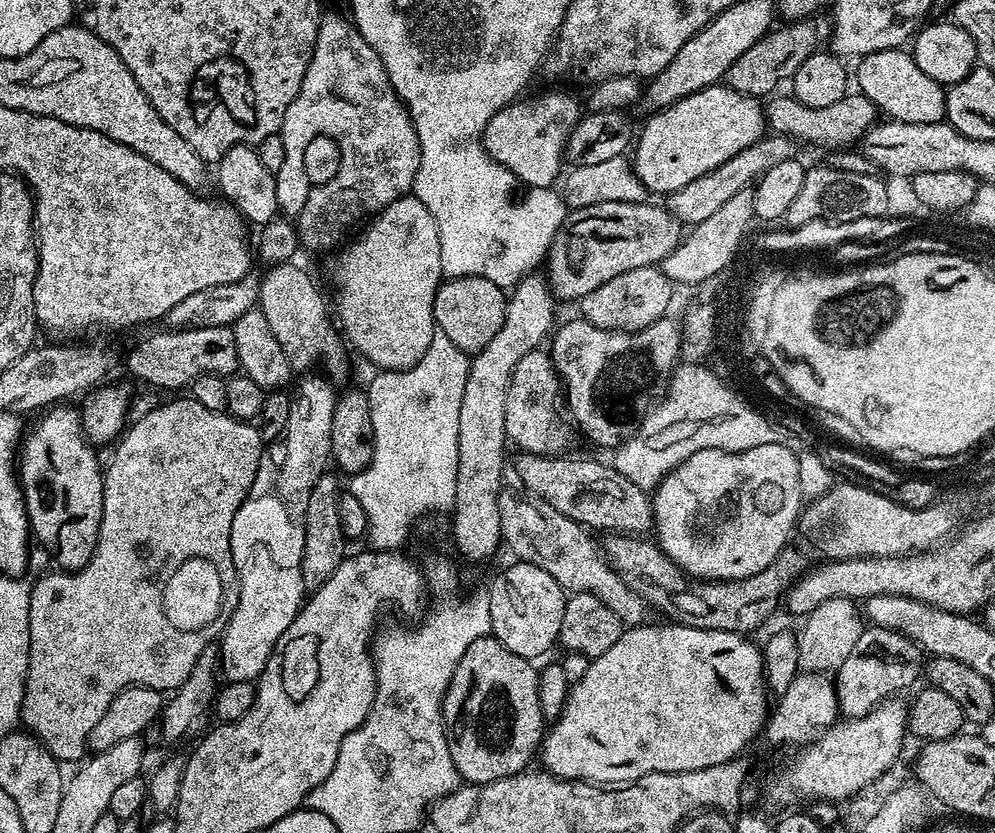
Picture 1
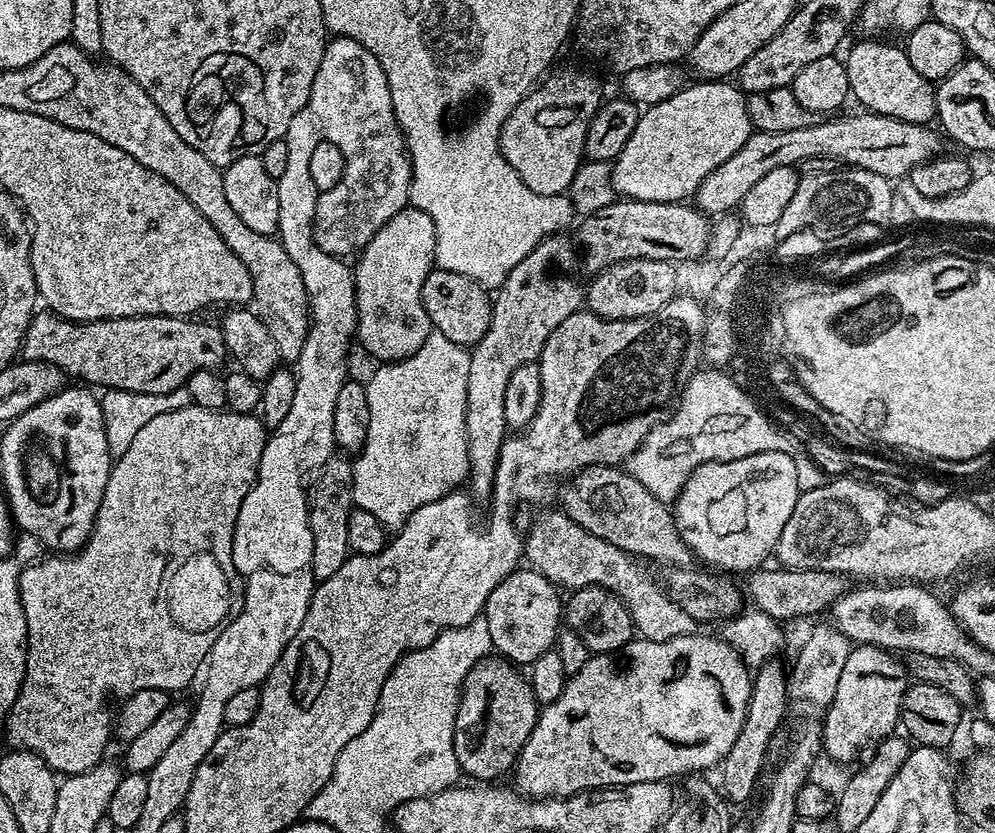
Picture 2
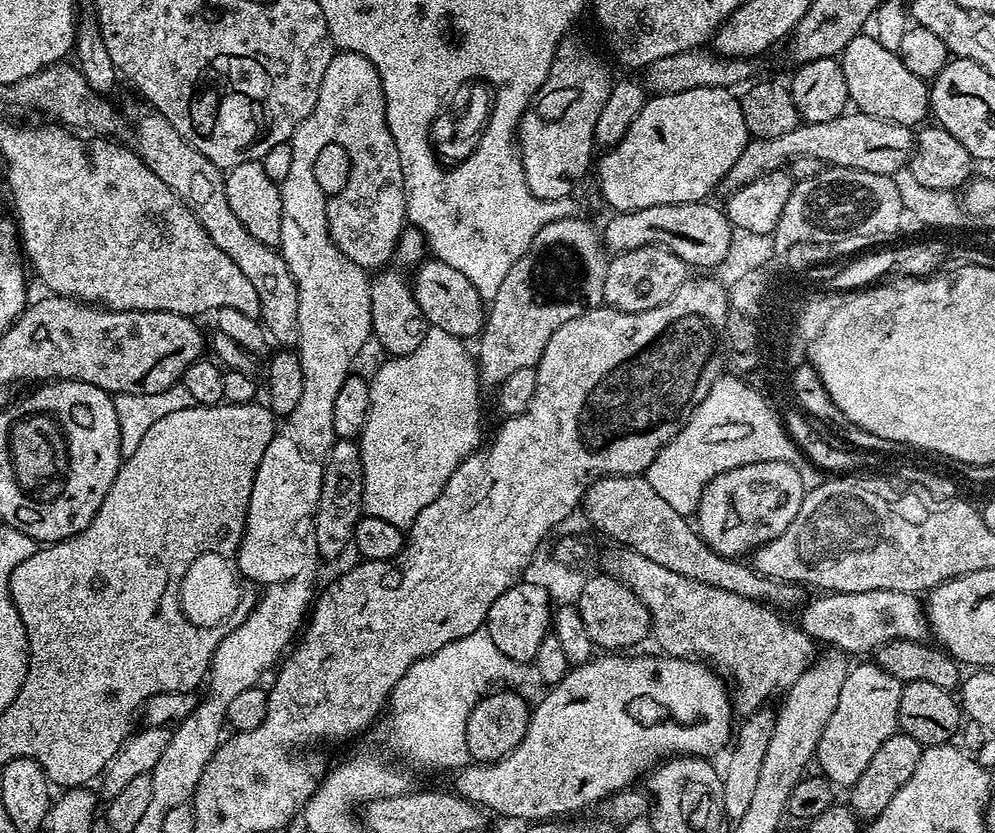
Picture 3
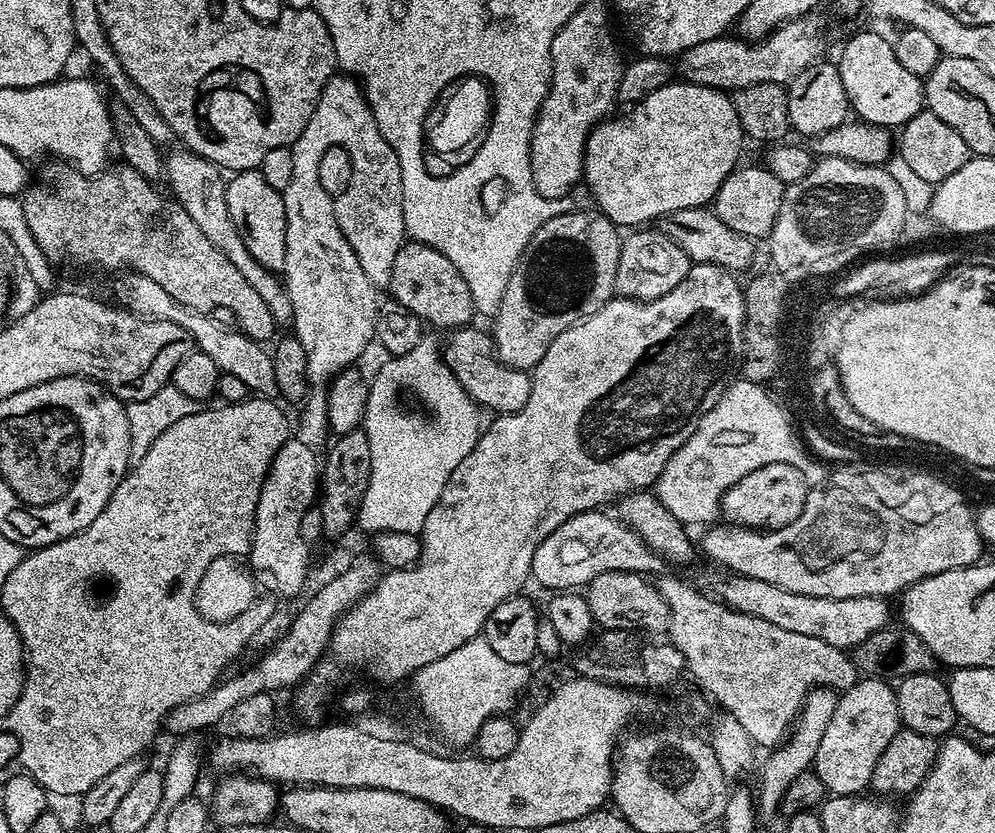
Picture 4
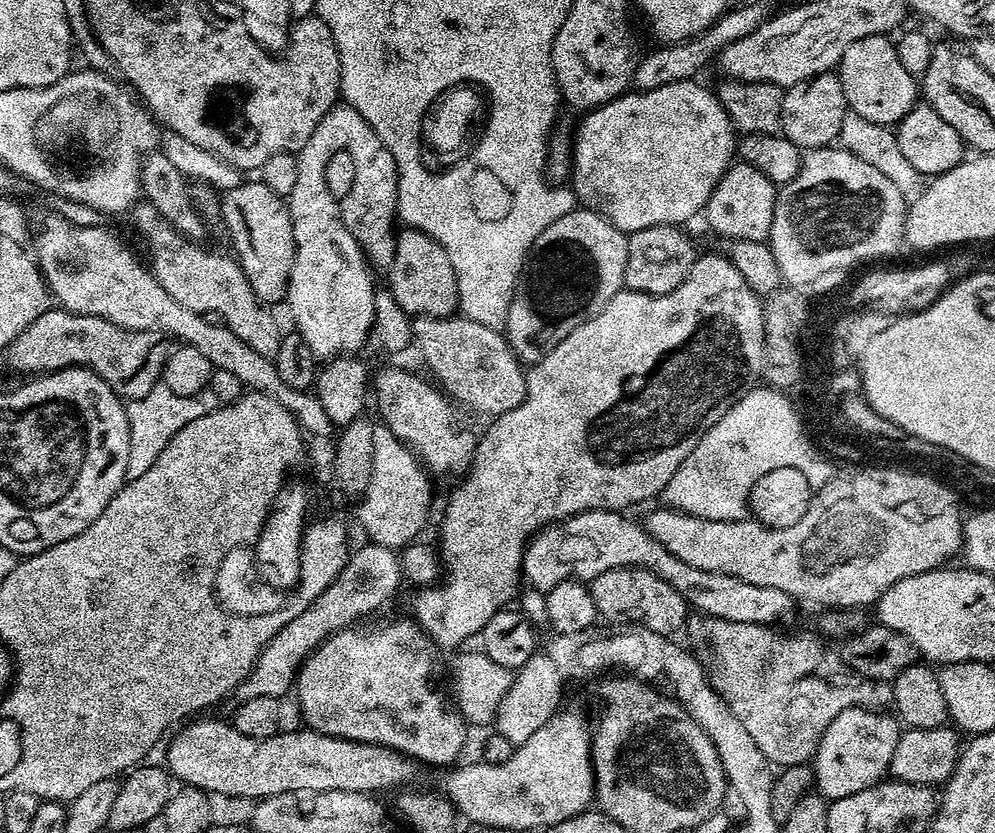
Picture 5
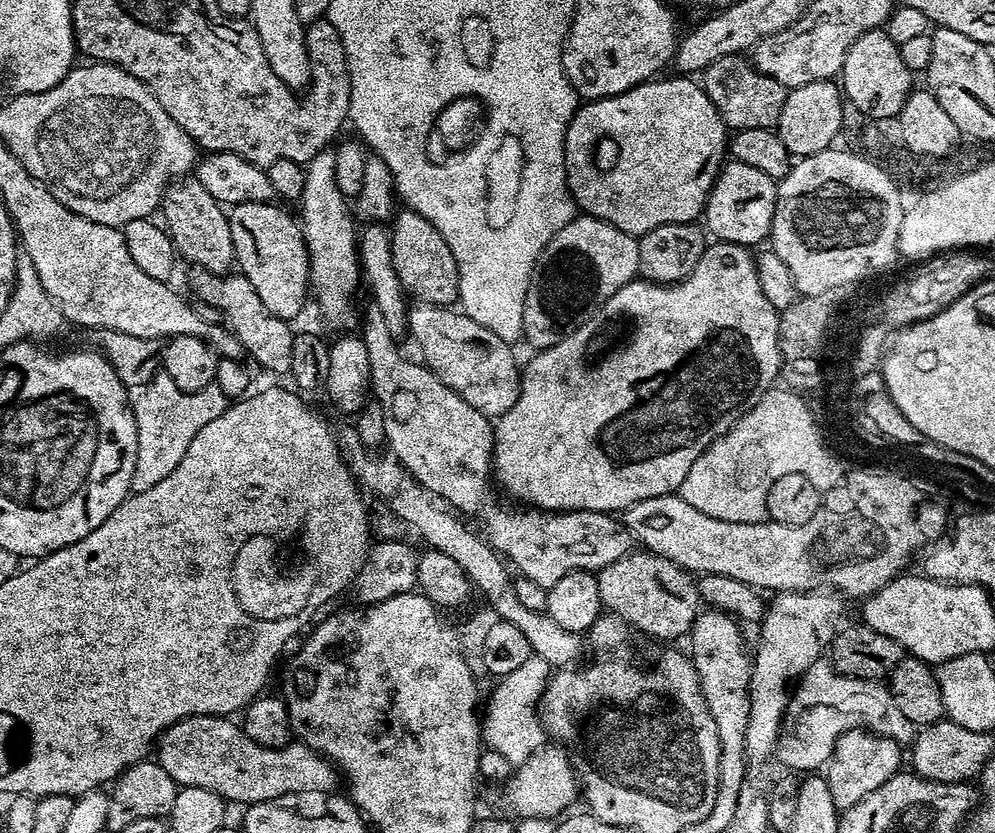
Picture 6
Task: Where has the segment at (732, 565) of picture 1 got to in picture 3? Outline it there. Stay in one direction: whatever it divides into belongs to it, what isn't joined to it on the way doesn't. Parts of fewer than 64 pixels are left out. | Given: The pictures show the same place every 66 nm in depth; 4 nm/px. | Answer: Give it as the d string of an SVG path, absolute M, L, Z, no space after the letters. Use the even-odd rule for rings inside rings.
M759 460L753 464L738 466L734 470L726 470L722 474L711 477L704 486L703 494L700 495L700 503L694 513L694 520L702 539L718 555L740 558L745 555L743 552L751 553L760 545L778 538L778 534L782 534L782 530L786 530L786 526L790 526L790 522L794 522L804 501L805 491L796 465Z

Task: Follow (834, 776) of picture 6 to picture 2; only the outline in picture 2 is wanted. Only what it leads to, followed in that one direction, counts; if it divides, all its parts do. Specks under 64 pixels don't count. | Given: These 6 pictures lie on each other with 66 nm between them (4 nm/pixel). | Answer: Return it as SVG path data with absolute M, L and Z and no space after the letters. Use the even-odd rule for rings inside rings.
M857 644L852 649L842 675L838 677L838 690L828 712L822 719L822 748L832 760L848 764L864 747L875 745L897 727L900 703L906 694L909 677L899 655L873 644Z

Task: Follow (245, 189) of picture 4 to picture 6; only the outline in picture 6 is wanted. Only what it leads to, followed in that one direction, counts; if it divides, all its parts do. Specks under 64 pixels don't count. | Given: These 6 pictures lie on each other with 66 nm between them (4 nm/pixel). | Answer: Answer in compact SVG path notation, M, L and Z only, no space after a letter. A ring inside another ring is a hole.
M242 202L231 205L228 212L230 222L230 238L236 251L234 260L239 271L254 286L258 298L262 298L262 306L271 316L283 320L295 321L295 316L304 308L304 299L310 296L310 281L308 278L308 251L304 245L304 235L300 233L297 217L292 216L284 208L279 208L276 202Z

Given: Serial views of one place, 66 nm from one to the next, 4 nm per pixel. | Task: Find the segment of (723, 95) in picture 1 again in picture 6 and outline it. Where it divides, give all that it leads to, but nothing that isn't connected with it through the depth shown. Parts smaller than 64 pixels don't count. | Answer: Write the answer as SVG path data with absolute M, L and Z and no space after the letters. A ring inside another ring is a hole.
M672 74L669 80L653 78L645 80L643 84L634 86L617 96L604 96L600 100L590 100L581 103L572 115L572 121L568 123L568 129L564 135L564 169L568 175L568 191L573 200L587 215L596 216L599 220L605 220L607 224L613 224L618 230L633 234L643 234L654 230L663 224L690 224L703 213L704 203L708 201L708 195L716 176L720 173L726 160L726 149L729 147L730 129L724 125L724 119L718 114L714 102L703 90L695 79L684 74Z

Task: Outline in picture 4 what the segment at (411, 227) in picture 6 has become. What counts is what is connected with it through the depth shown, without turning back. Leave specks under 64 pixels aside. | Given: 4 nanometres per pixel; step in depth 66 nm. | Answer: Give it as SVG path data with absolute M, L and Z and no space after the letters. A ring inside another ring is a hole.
M405 242L401 246L394 258L387 291L392 292L391 299L395 303L413 312L425 325L455 330L473 323L471 320L476 307L470 298L470 286L466 286L466 278L458 274L458 266L454 266L446 254L427 248L425 244Z

